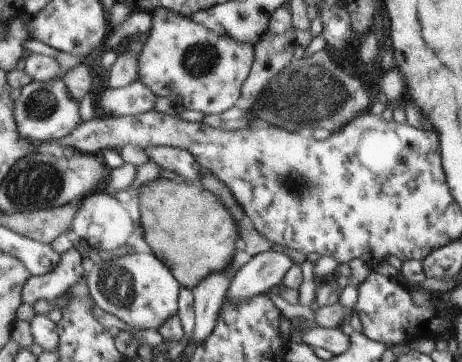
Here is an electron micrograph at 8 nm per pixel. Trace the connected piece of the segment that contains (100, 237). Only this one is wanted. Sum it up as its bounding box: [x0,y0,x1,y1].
[72,191,135,250]

